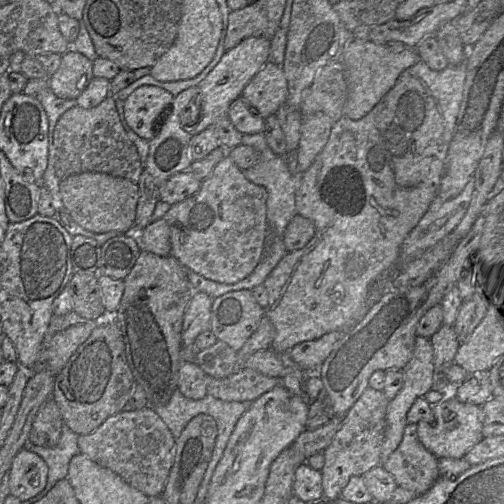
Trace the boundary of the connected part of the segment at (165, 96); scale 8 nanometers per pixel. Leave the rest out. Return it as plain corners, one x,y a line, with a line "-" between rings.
143,85
137,88
124,101
124,129
126,132
127,129
129,129
139,137
150,141
154,137
153,126
155,127
155,122
156,127
159,127
163,123
164,120
158,124
163,113
167,112
171,108
173,100
174,96
170,92
158,86

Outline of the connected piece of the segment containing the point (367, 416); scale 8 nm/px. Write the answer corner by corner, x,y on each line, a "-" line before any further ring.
368,387
355,404
343,415
339,430
323,451
325,463
321,470
323,499
336,501
354,476
361,476
379,465
385,430
388,400
382,391

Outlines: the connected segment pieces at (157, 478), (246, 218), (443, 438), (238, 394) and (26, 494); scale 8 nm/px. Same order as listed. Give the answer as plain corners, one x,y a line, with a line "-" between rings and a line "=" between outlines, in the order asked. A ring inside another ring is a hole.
150,407
117,413
92,433
78,438
80,453
113,471
149,498
160,496
164,490
174,461
175,445
176,439
169,428
=
225,156
192,196
170,207
162,219
170,228
170,256
186,271
220,284
235,284
249,276
264,256
268,235
267,192
247,180
243,172
=
443,398
433,406
430,420
417,423
417,436
421,444
438,459
464,458
464,456
484,437
482,406
462,403
454,398
=
239,368
222,379
208,378
207,394
223,401
253,402
278,385
282,385
280,378
=
22,448
9,471
10,494
21,501
40,493
46,486
48,466
36,453

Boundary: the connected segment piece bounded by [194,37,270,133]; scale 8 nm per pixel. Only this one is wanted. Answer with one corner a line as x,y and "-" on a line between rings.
250,37
239,45
225,52
219,63
210,71
206,78
197,86
199,93
194,102
199,106
200,133
220,119
228,116
230,105
239,97
247,84
264,67
269,60
270,40

